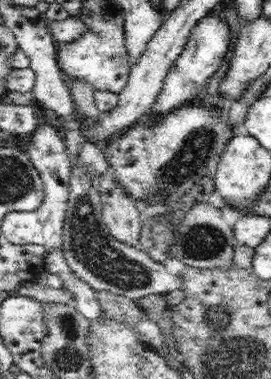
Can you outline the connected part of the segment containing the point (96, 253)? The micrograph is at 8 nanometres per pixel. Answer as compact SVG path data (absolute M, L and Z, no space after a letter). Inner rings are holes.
M86 141L79 150L79 159L72 165L68 207L64 219L62 252L64 258L79 279L94 290L107 290L131 300L145 295L167 294L181 289L182 275L169 273L162 263L153 260L141 247L131 247L121 243L111 235L102 216L100 190L93 184L96 178L110 173L110 166L104 155L103 146Z

